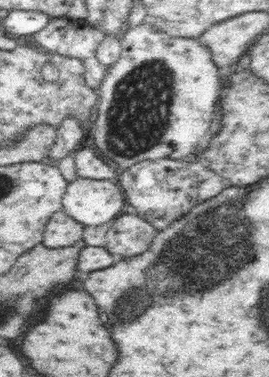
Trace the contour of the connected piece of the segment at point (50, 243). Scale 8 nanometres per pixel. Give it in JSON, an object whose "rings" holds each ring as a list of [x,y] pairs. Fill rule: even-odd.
{"rings":[[[59,210],[47,221],[42,243],[47,248],[73,246],[82,239],[84,228],[85,225],[65,214],[64,210]]]}

